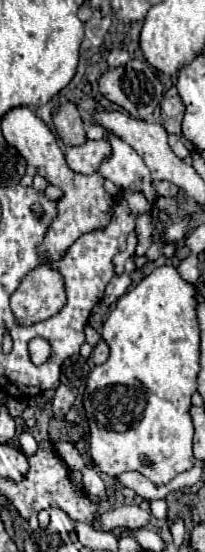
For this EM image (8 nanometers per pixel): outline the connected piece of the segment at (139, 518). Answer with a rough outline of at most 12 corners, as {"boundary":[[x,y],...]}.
{"boundary":[[124,505],[100,515],[104,531],[116,527],[142,529],[150,513]]}

